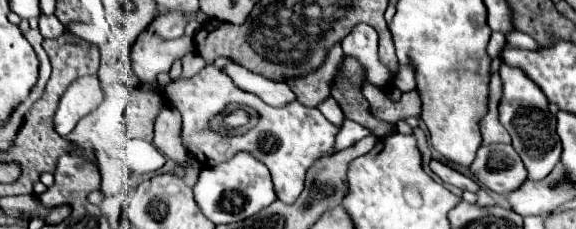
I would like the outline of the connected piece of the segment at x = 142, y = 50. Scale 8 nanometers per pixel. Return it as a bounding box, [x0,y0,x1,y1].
[131,31,194,83]

